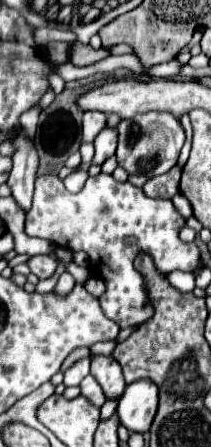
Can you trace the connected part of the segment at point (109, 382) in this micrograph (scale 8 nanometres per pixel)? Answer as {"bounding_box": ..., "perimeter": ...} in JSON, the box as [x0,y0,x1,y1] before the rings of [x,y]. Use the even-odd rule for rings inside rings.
{"bounding_box":[92,355,124,399],"perimeter":[[[92,355],[92,371],[96,381],[102,385],[108,399],[118,399],[124,393],[124,377],[120,363],[110,355]]]}

